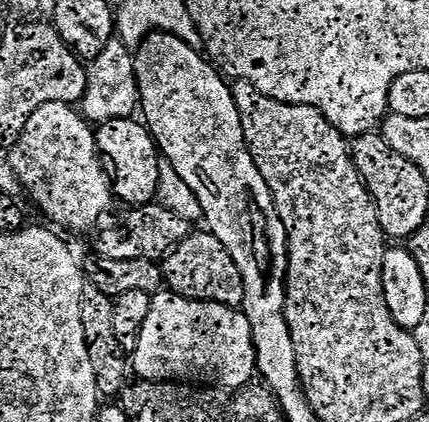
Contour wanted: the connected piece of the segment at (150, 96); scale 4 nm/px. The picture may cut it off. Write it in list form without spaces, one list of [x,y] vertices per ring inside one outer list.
[[[162,31],[148,33],[134,54],[135,80],[137,93],[141,98],[141,109],[143,105],[143,113],[147,116],[145,124],[150,129],[162,156],[171,157],[167,158],[171,168],[180,170],[184,181],[203,177],[219,185],[227,163],[239,163],[241,167],[253,167],[257,164],[257,157],[244,144],[243,117],[239,114],[232,86],[229,81],[227,85],[226,79],[218,73],[220,70],[210,60],[207,62],[198,53],[199,51],[196,46],[188,45],[182,37],[176,34]]]

